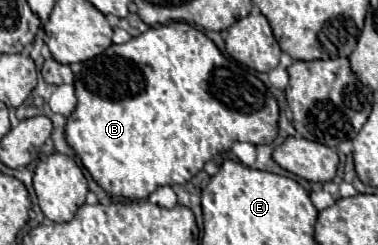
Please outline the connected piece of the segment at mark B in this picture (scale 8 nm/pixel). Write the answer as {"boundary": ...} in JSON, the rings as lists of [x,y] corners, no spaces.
{"boundary":[[[169,23],[151,27],[149,31],[133,37],[131,41],[123,45],[111,45],[103,55],[89,59],[81,63],[81,73],[75,77],[75,95],[77,95],[77,107],[67,119],[65,135],[67,143],[75,149],[79,159],[83,161],[85,169],[91,173],[91,177],[113,197],[127,197],[127,199],[147,199],[157,187],[163,185],[175,185],[175,183],[187,183],[191,177],[195,177],[203,165],[217,153],[227,153],[235,141],[249,141],[253,145],[271,145],[279,131],[279,105],[275,95],[255,77],[249,67],[229,61],[223,57],[223,53],[217,49],[217,45],[205,37],[197,27],[189,23]]]}

